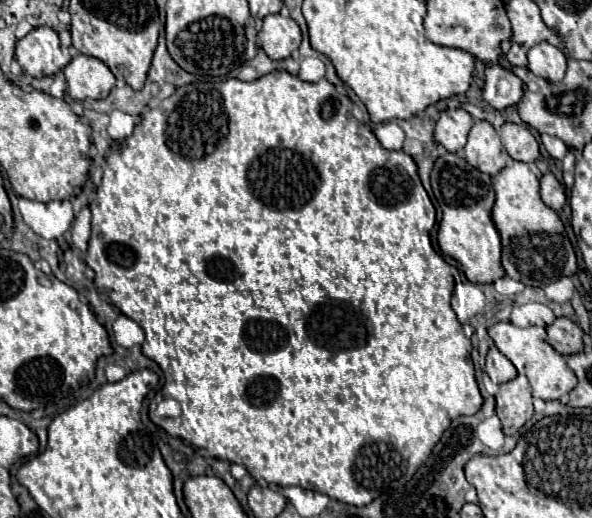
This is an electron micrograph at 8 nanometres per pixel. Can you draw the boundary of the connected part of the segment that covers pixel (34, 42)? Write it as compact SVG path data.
M34 27L16 43L16 61L32 77L60 73L70 63L70 53L60 45L58 33L50 27Z

